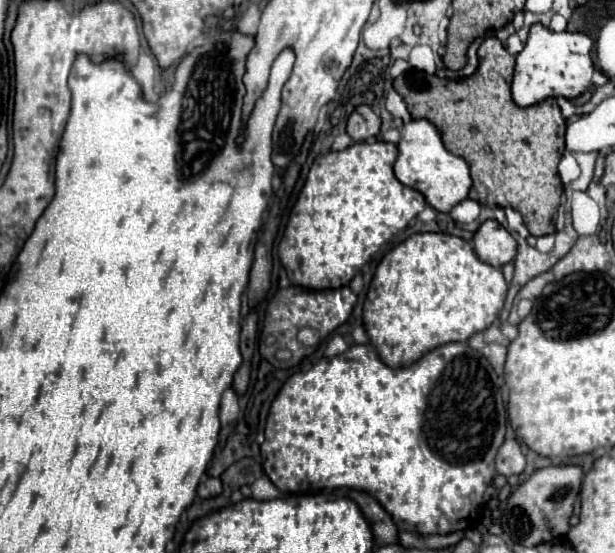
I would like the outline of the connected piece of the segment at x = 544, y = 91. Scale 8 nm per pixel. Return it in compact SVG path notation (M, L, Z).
M533 24L525 48L517 54L515 74L511 84L513 102L517 106L533 106L549 96L563 96L573 100L591 86L593 62L591 62L591 38L581 32L551 32L543 24Z

